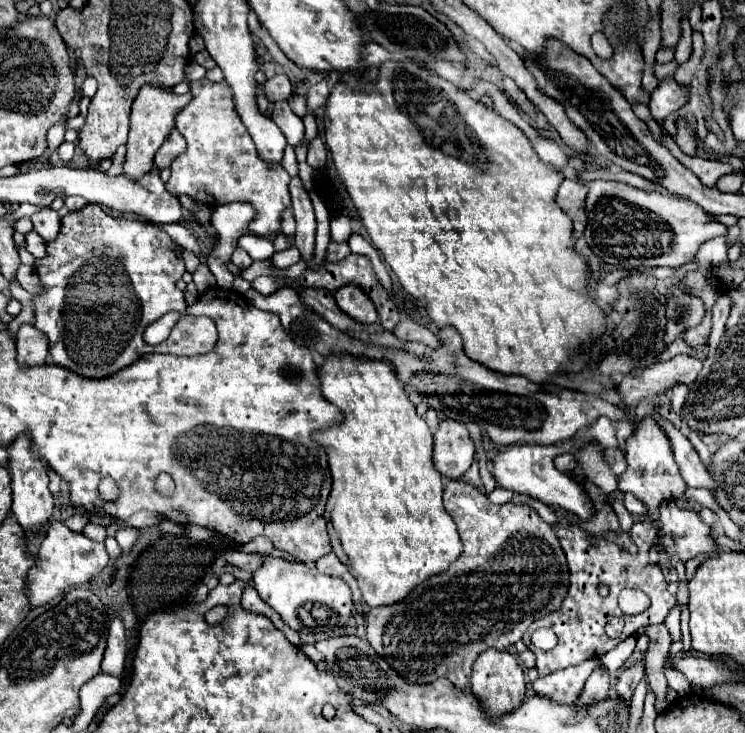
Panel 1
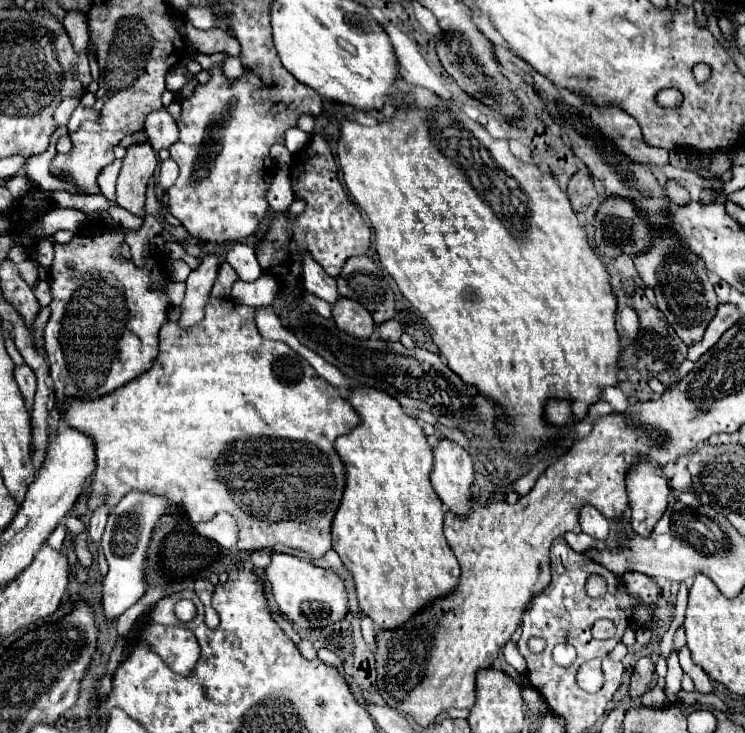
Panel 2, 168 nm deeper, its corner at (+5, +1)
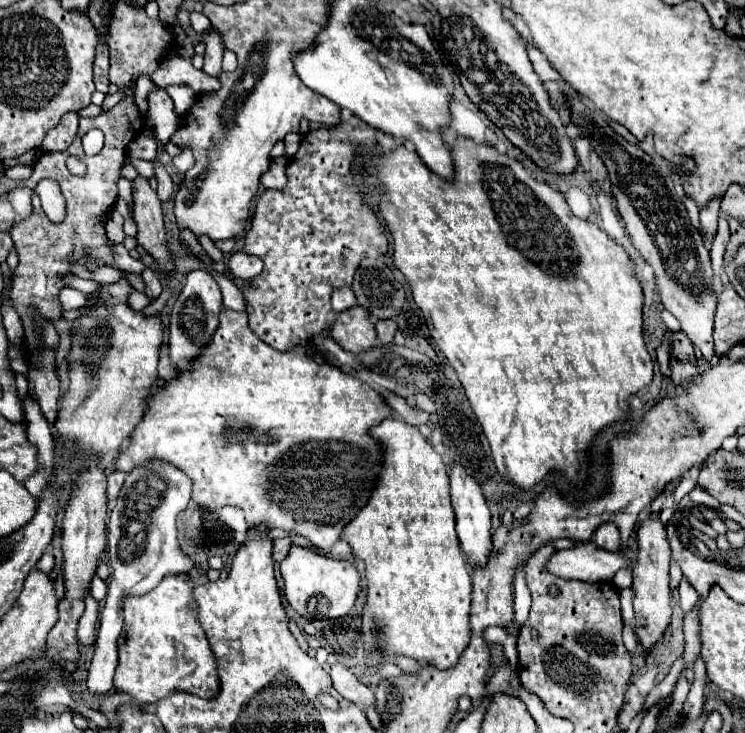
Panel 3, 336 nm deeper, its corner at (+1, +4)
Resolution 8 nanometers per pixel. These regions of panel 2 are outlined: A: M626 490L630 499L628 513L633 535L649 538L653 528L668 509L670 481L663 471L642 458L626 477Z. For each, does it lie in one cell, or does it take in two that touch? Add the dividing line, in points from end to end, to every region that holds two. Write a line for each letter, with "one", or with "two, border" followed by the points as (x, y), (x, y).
A: one

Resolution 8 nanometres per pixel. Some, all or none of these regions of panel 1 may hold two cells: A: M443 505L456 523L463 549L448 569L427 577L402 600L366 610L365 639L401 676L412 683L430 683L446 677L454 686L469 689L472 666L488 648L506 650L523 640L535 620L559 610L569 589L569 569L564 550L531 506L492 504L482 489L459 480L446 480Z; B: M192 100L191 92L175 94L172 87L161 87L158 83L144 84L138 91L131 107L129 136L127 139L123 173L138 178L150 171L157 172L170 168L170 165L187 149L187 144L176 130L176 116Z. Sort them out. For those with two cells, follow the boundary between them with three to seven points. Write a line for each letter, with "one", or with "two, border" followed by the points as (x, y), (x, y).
A: one
B: two, border (174, 126), (155, 151), (153, 157), (154, 169)

